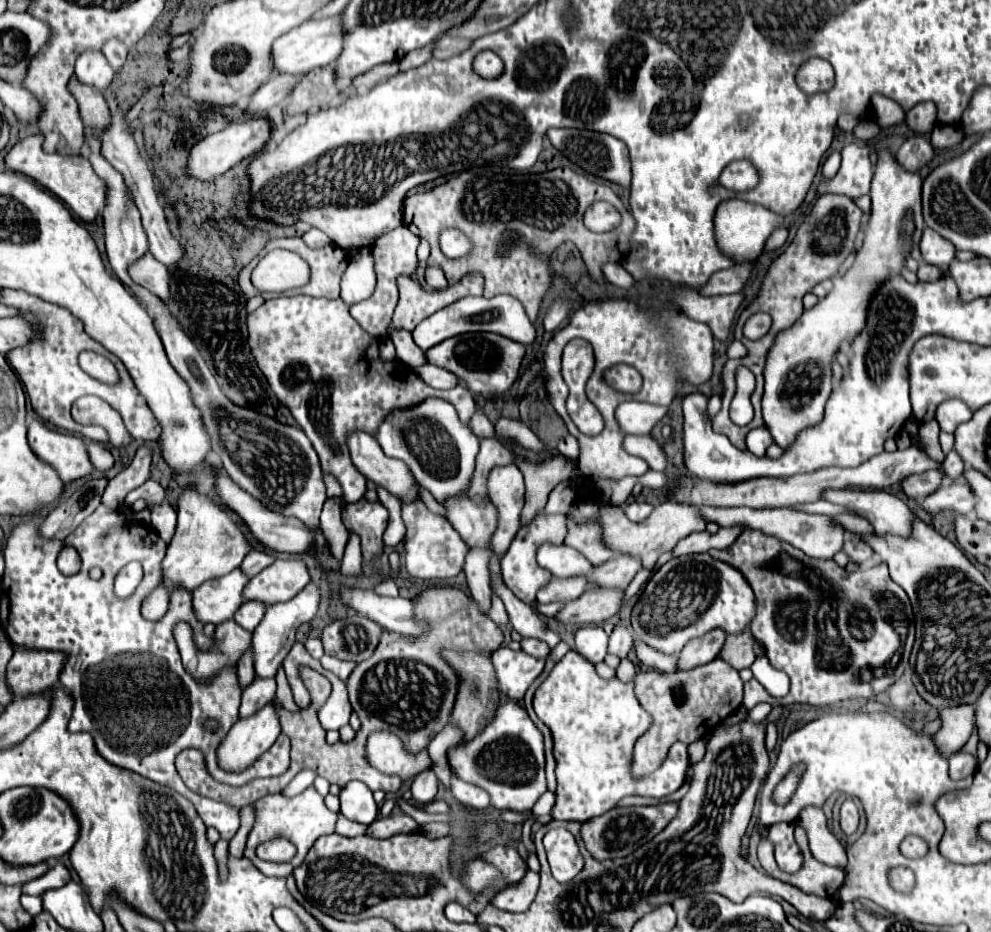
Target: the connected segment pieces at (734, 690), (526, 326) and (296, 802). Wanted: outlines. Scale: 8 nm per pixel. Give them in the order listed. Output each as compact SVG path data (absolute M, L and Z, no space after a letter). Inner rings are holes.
M715 658L709 664L687 672L639 672L635 676L635 696L653 718L651 728L637 740L633 756L633 772L637 776L645 776L663 762L671 744L691 744L707 736L723 718L733 714L743 702L743 680L725 660Z
M467 296L461 298L453 304L449 304L447 308L435 312L433 316L429 316L427 320L423 320L415 330L413 330L413 340L421 350L429 350L431 346L457 336L457 334L465 334L465 332L495 332L501 334L505 338L511 338L515 342L521 344L531 344L537 338L537 330L531 324L531 320L525 314L523 304L517 298L511 296L495 296L495 298L483 298L483 296Z
M309 786L305 792L301 792L301 794L293 796L293 798L287 798L287 796L281 796L281 794L271 794L271 796L259 798L257 802L253 802L253 810L255 810L255 824L253 824L251 832L249 832L249 838L247 838L247 846L245 846L243 856L247 860L251 860L265 876L287 878L297 866L303 864L307 852L311 850L311 846L315 844L315 840L319 836L325 836L325 834L333 834L335 832L337 814L331 812L325 806L323 796L317 794L317 790L313 786ZM275 838L285 838L291 844L295 844L297 854L295 854L295 858L291 862L287 862L287 864L269 864L269 862L257 860L257 856L255 856L257 846L263 844L263 842L275 840Z

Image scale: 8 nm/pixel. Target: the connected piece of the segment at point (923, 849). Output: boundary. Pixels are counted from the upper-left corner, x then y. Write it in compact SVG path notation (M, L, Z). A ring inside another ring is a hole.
M907 836L901 842L901 854L907 858L921 858L929 852L929 844L919 836Z

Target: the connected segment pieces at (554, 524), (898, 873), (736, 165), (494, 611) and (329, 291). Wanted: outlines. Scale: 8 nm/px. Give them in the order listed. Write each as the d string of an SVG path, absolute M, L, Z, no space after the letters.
M537 514L535 520L529 526L523 526L517 532L517 538L511 542L507 554L501 560L501 576L505 586L525 604L533 604L535 602L535 594L541 586L545 586L551 580L551 572L541 568L535 560L537 548L545 542L549 544L563 544L565 534L567 534L567 516L565 514Z
M891 868L889 870L889 884L897 892L911 892L913 882L915 882L915 876L909 868Z
M741 160L741 162L731 162L723 170L723 174L719 176L717 182L725 188L731 188L731 190L749 190L757 184L757 180L759 180L757 170L749 162Z
M493 594L493 600L491 600L491 608L489 608L489 616L493 618L493 622L497 622L499 626L507 626L509 624L509 618L507 618L507 610L501 602L499 596Z
M277 238L267 242L263 250L273 248L287 248L287 250L299 250L299 254L309 262L311 266L311 282L303 288L291 290L287 294L307 294L313 298L339 298L339 282L341 274L347 268L347 252L339 246L323 246L323 248L309 248L303 238Z

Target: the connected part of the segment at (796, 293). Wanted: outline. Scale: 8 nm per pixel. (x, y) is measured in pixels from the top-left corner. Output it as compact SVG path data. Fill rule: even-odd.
M823 194L817 198L813 210L809 212L809 216L803 220L803 224L799 226L793 242L787 246L787 250L783 254L779 254L773 264L769 266L763 282L761 282L761 290L757 292L757 296L753 298L753 302L741 310L739 318L737 318L737 324L733 328L733 338L741 340L747 348L747 356L745 358L737 358L737 360L727 360L725 366L723 366L723 372L721 372L721 380L723 380L723 394L721 394L721 410L717 412L717 416L713 416L713 430L717 434L725 434L731 444L739 450L747 450L745 446L745 436L751 428L757 428L757 426L763 426L763 418L761 418L761 394L764 391L764 376L763 366L765 366L765 356L769 352L769 344L773 344L773 338L777 332L789 328L795 324L795 320L801 316L803 312L803 296L815 286L819 284L821 280L825 278L831 278L839 266L845 262L845 258L853 252L855 248L855 238L859 234L859 224L861 224L861 208L847 196L833 196L833 194ZM757 310L761 312L767 312L771 318L773 318L773 324L769 328L769 332L761 338L761 340L747 340L741 332L745 320L755 314ZM745 364L757 378L757 386L751 394L751 404L755 408L755 420L751 420L747 426L737 426L731 422L729 418L729 402L731 398L735 396L735 368Z

